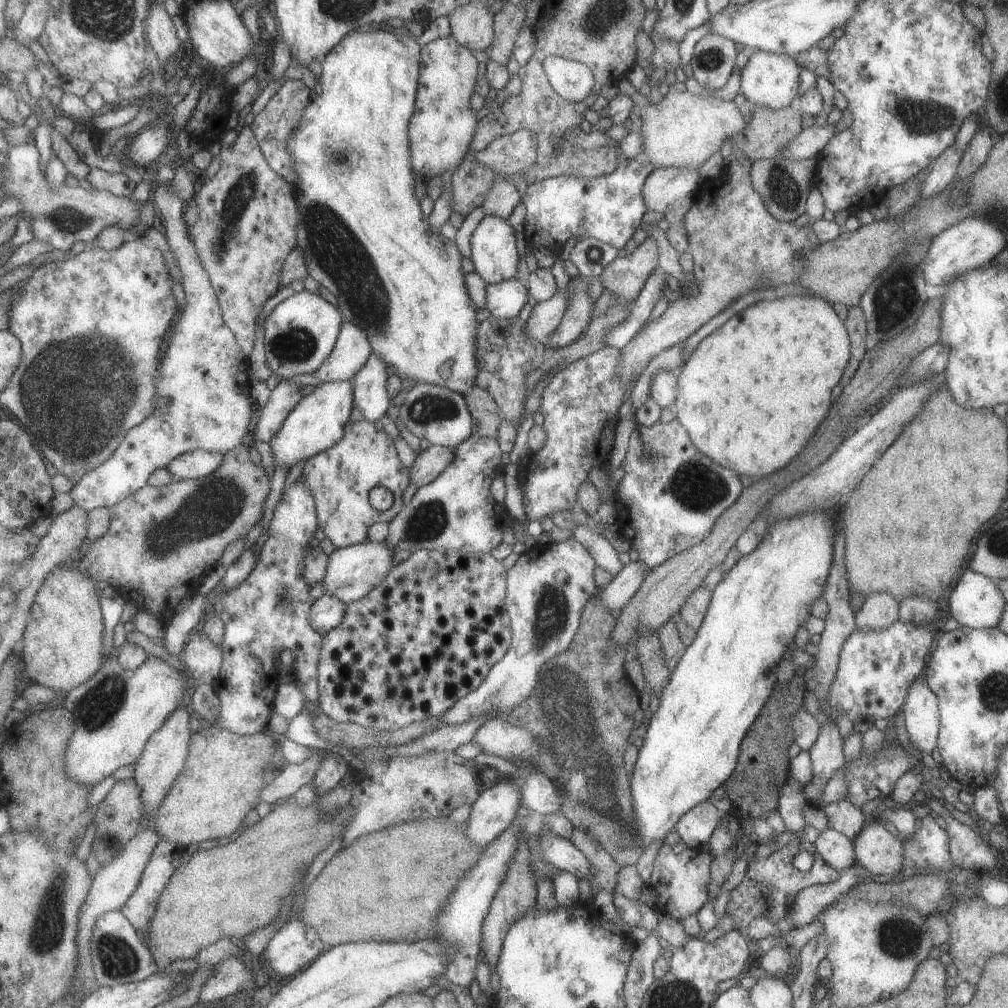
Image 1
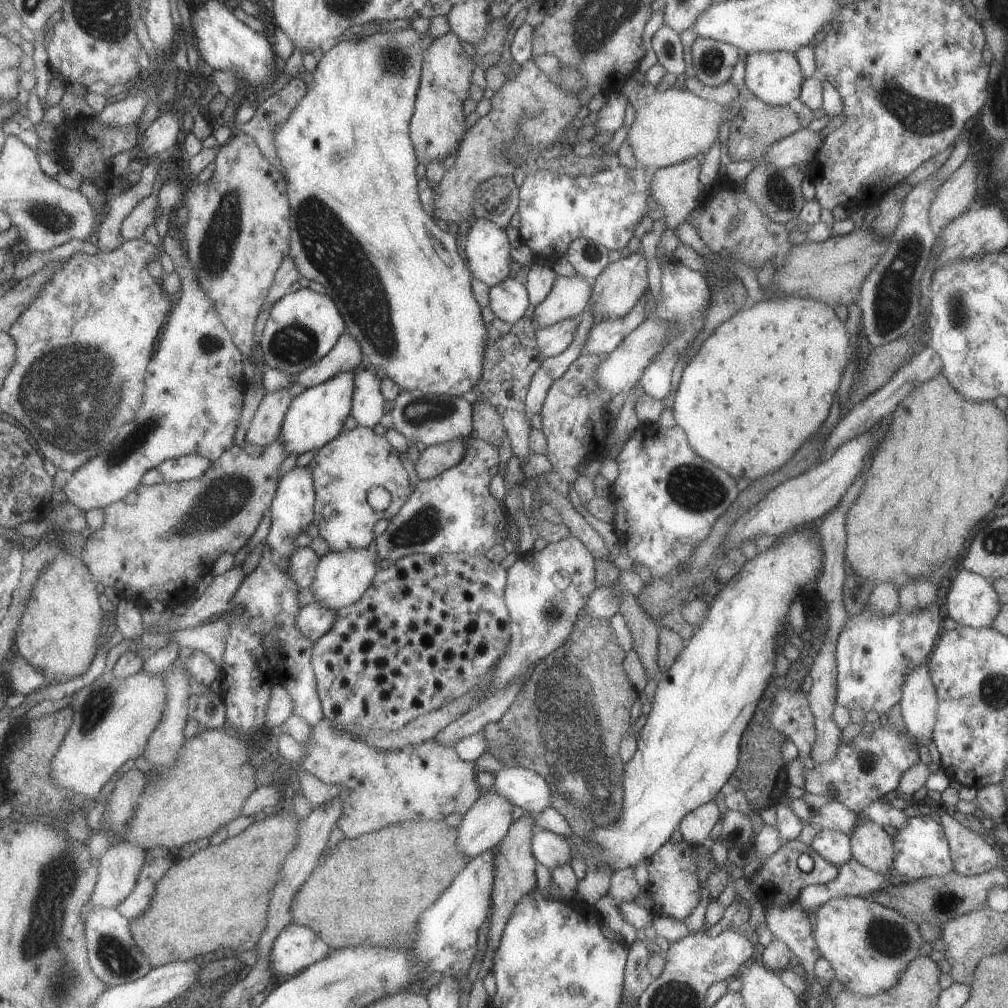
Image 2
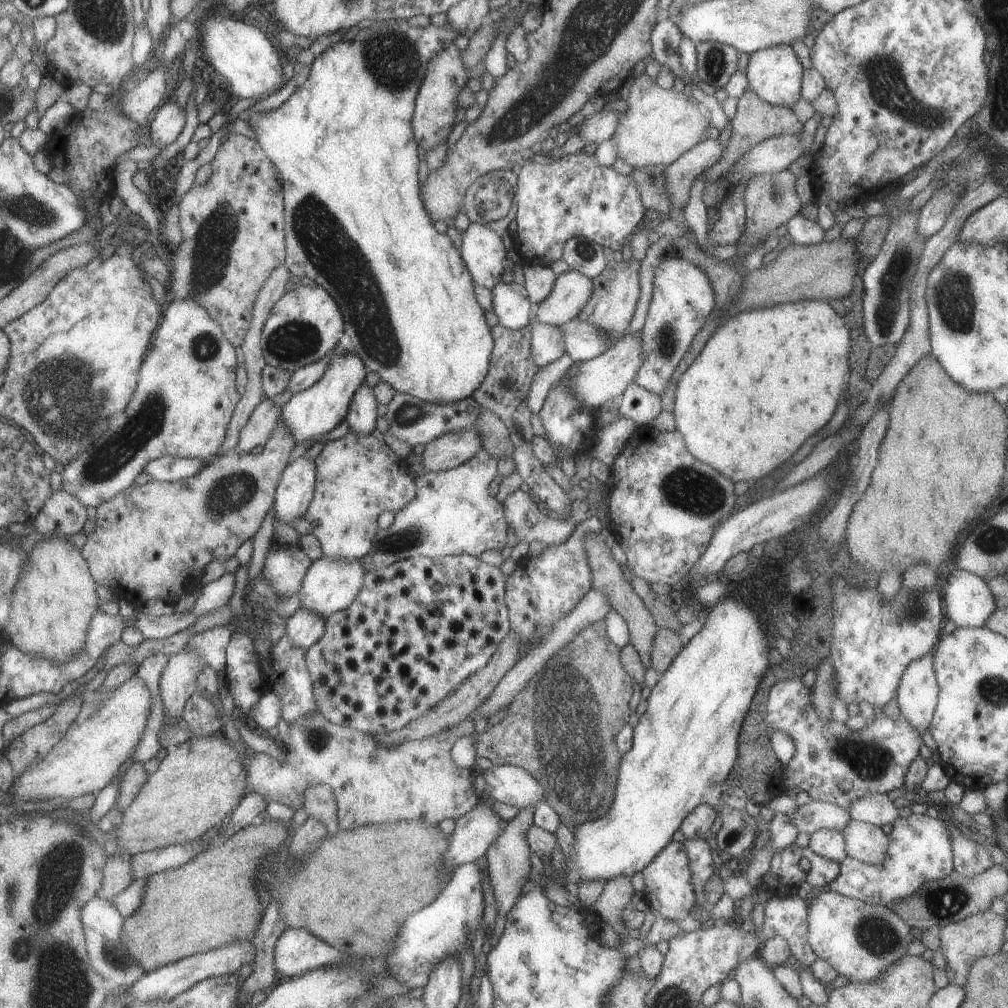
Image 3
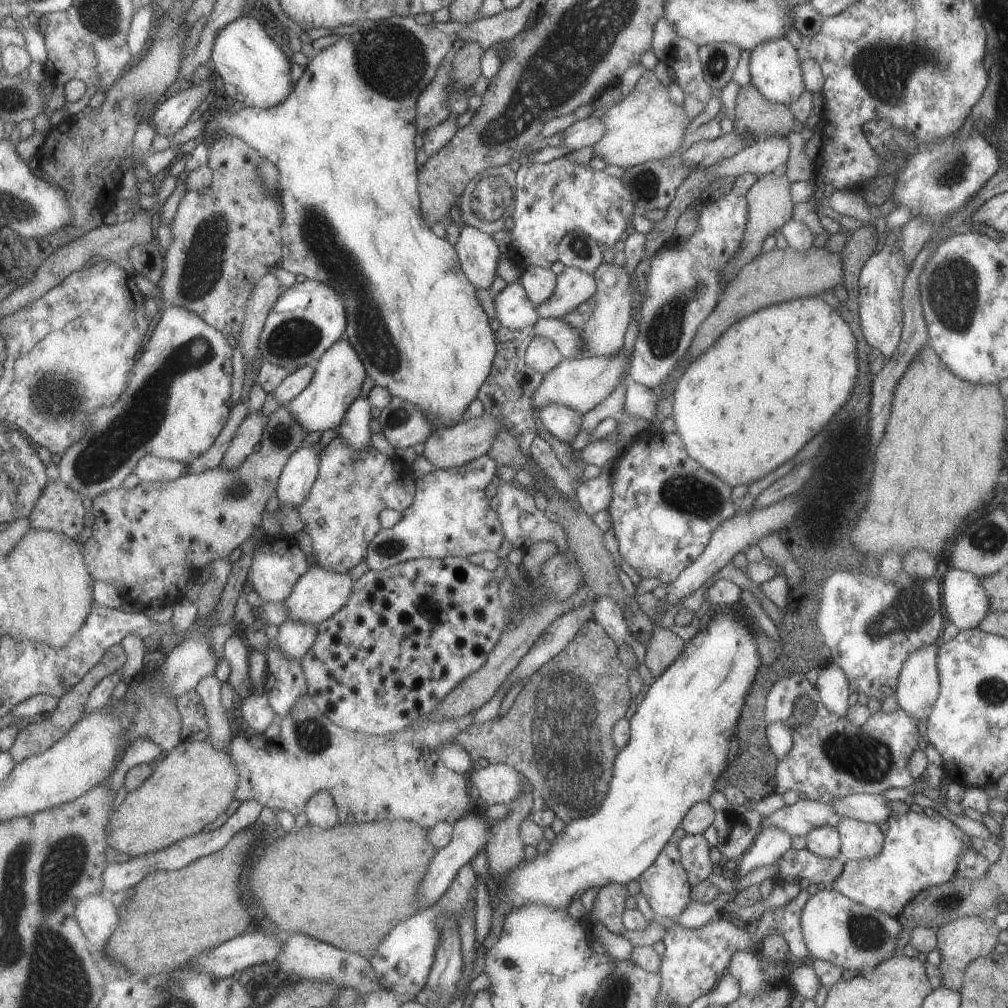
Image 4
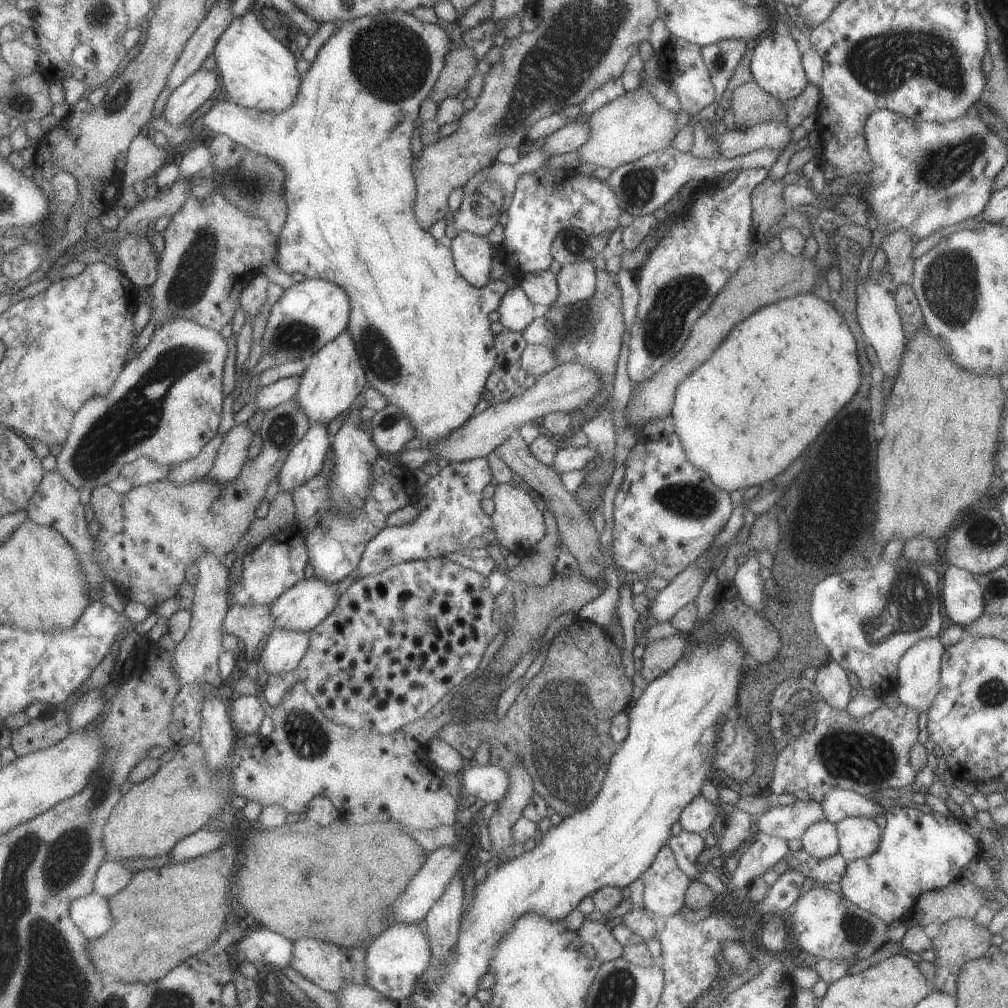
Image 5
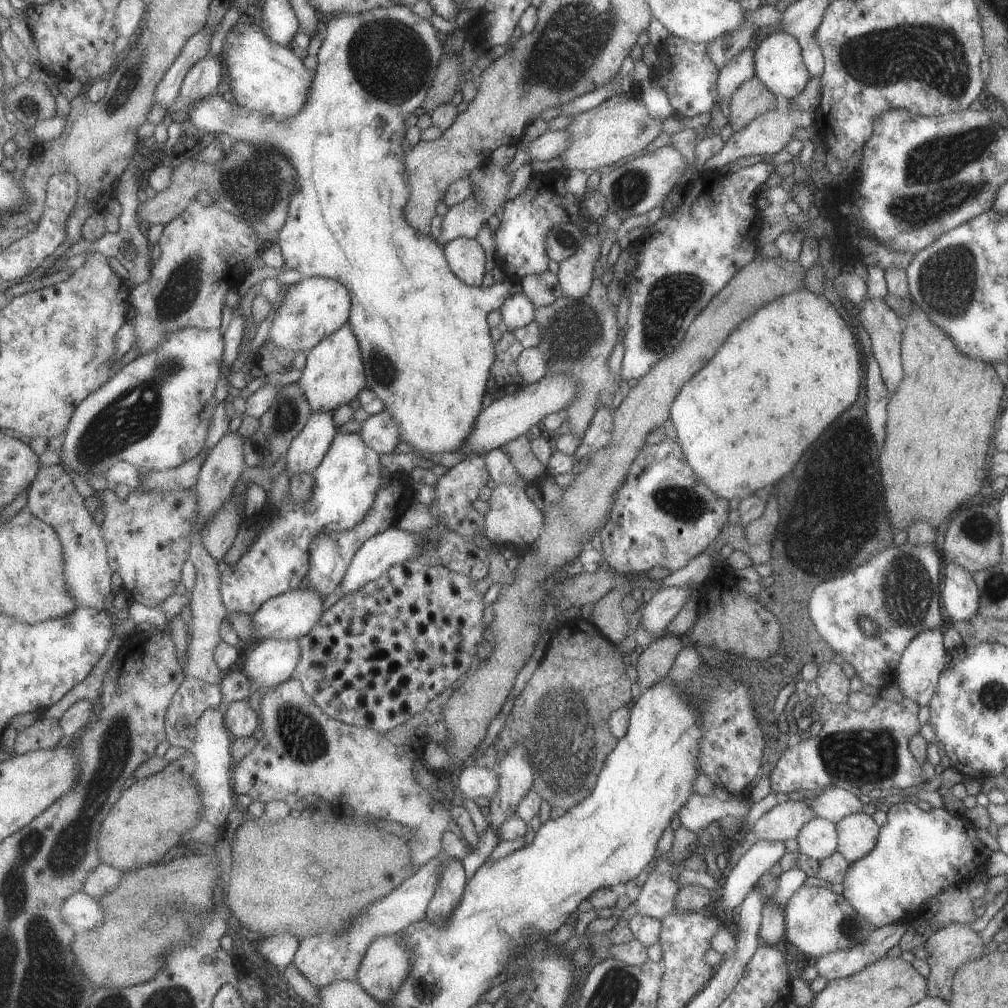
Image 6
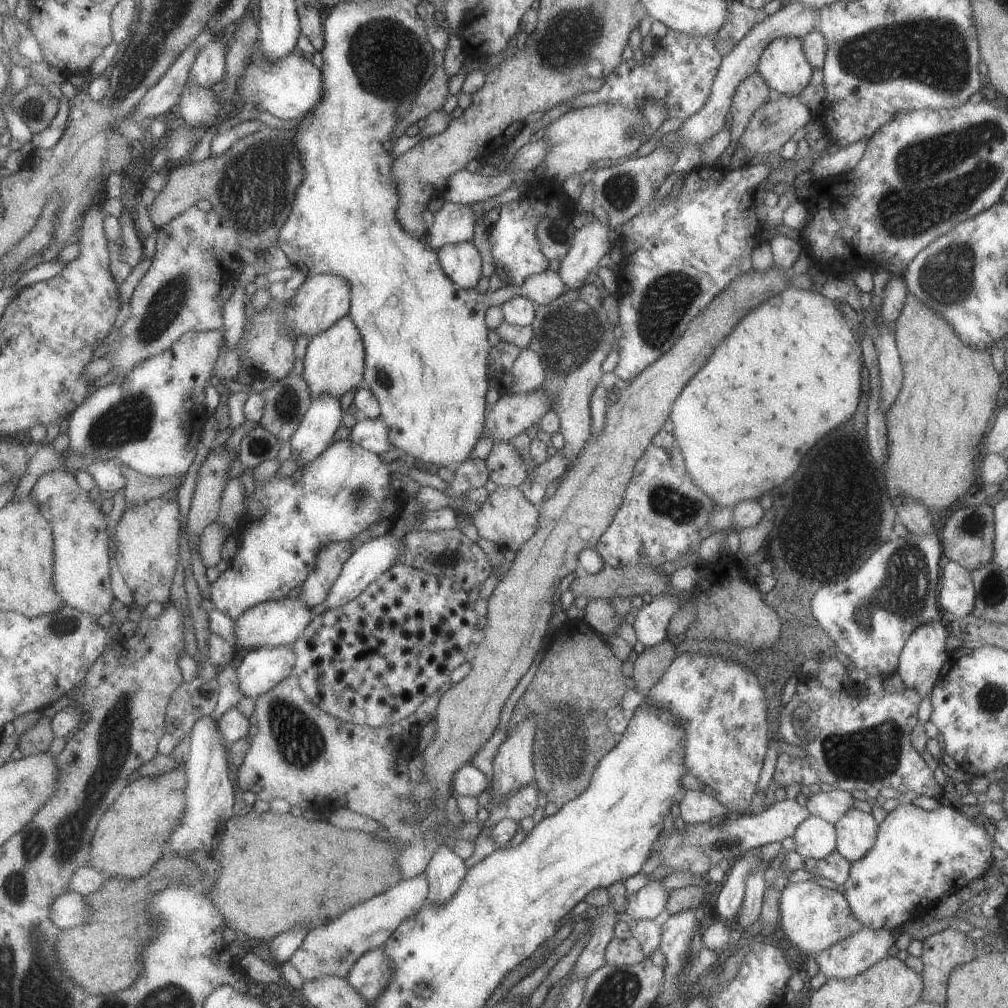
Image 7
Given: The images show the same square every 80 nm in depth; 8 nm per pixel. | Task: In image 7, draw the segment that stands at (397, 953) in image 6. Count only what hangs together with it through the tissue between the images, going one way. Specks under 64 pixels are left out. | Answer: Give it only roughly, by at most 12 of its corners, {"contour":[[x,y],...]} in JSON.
{"contour":[[378,946],[359,956],[346,979],[369,1004],[386,989],[392,966]]}

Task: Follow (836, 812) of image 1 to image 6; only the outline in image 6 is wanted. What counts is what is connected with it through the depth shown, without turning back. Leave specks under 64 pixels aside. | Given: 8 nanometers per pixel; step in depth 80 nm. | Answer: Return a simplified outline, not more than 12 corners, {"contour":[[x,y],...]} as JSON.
{"contour":[[801,800],[776,804],[744,836],[756,840],[796,838],[816,814]]}

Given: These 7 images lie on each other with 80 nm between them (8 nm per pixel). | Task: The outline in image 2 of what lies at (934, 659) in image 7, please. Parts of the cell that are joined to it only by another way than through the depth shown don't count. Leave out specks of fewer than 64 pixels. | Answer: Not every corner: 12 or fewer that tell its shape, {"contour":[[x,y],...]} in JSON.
{"contour":[[927,660],[905,676],[899,707],[919,746],[937,711]]}

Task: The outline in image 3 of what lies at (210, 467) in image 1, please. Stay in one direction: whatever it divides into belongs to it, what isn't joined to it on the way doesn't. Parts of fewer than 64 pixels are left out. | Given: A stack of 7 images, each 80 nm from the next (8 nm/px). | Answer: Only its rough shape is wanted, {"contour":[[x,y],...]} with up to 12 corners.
{"contour":[[165,456],[149,460],[143,472],[173,482],[204,468],[195,458]]}

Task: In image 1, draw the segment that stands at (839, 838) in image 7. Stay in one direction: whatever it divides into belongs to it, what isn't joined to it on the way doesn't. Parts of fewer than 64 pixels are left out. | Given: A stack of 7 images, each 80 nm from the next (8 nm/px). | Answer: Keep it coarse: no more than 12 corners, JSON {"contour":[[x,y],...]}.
{"contour":[[870,818],[853,838],[857,865],[897,879],[901,838]]}

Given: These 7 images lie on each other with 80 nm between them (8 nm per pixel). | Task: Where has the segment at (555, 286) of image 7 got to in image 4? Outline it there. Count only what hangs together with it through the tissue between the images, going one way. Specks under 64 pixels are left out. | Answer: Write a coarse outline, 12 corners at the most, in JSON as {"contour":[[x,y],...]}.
{"contour":[[525,267],[517,279],[536,306],[553,294],[556,274]]}

